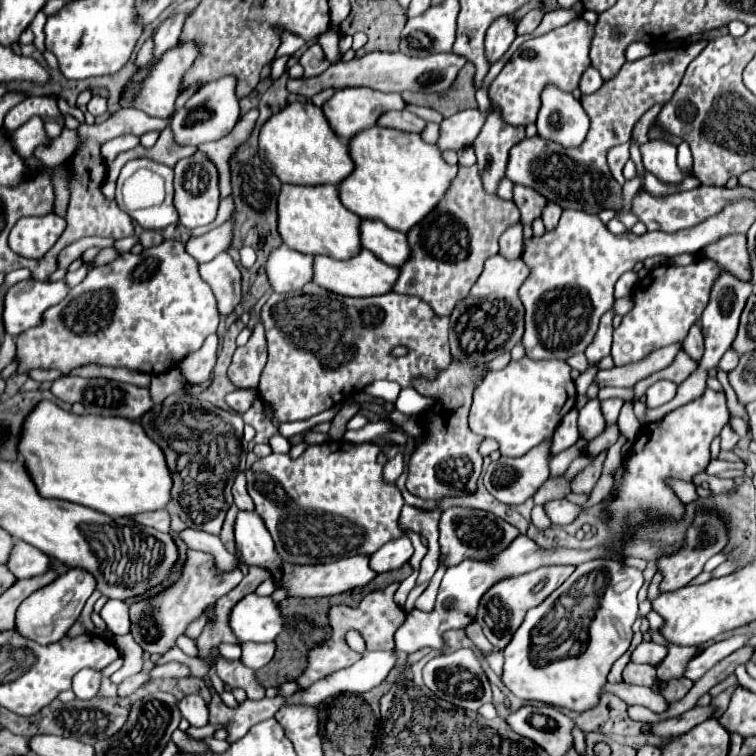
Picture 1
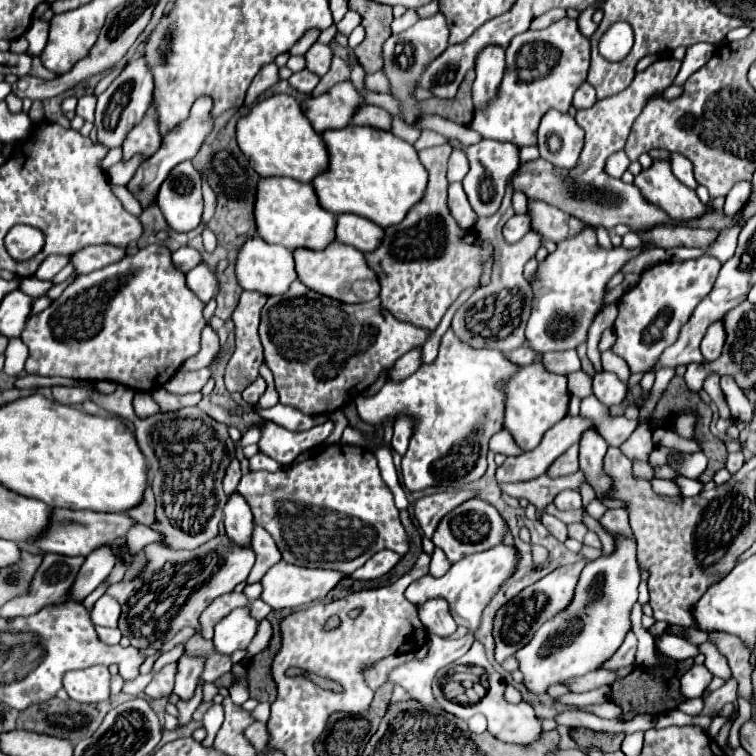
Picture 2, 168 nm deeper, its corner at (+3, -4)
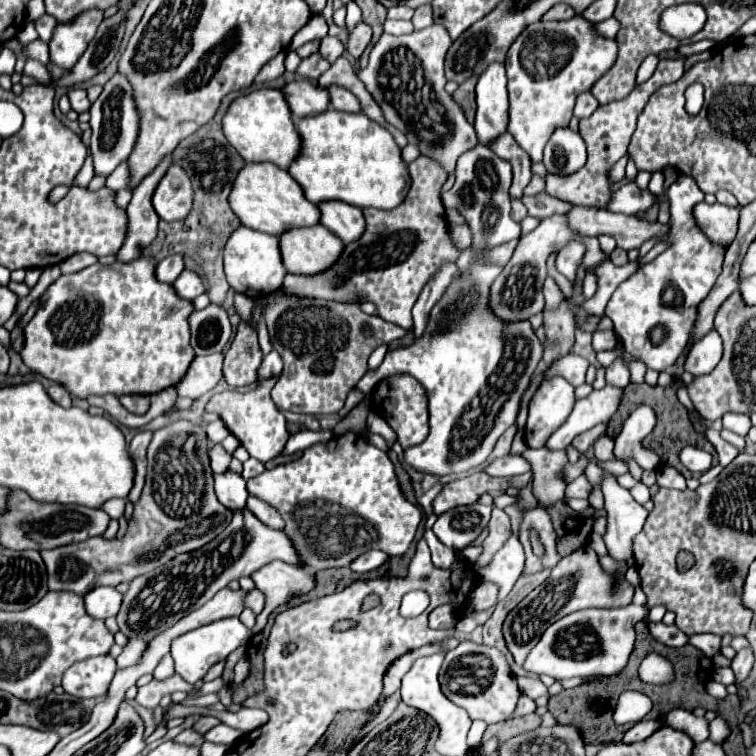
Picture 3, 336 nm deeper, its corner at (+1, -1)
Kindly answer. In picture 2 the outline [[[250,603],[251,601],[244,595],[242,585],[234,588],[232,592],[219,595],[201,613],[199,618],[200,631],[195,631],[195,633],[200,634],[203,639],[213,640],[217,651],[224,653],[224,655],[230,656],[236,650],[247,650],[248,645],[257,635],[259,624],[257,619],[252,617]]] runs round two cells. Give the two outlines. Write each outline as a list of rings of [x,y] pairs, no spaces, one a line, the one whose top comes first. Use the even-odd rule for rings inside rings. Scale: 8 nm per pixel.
[[[242,585],[234,588],[232,592],[219,595],[201,613],[199,618],[200,631],[195,631],[195,633],[200,634],[203,639],[213,640],[213,628],[218,620],[222,616],[228,615],[228,612],[233,611],[236,607],[246,606],[250,603],[251,601],[244,595]]]
[[[249,605],[236,607],[214,625],[214,646],[217,651],[229,656],[236,650],[247,650],[257,635],[258,624],[257,619],[252,617]]]

